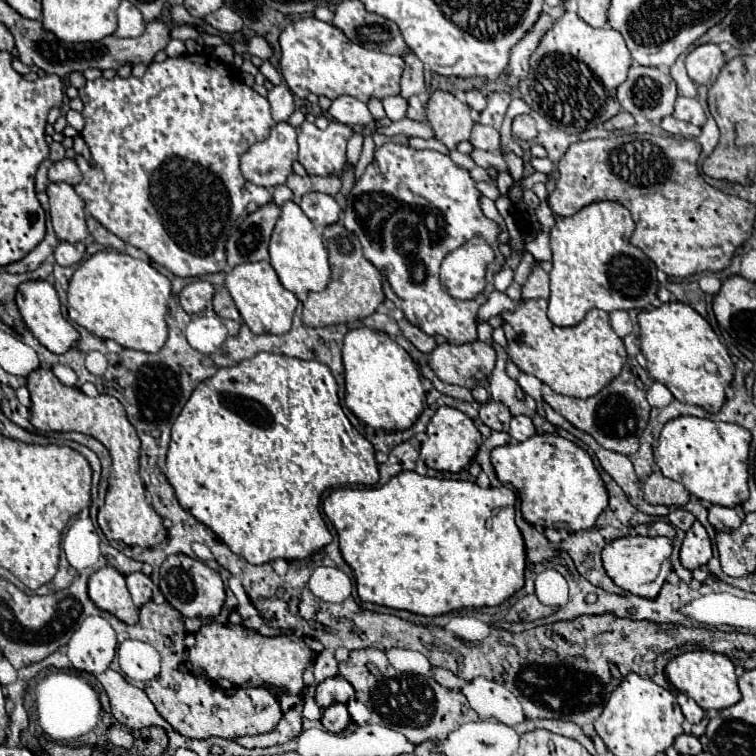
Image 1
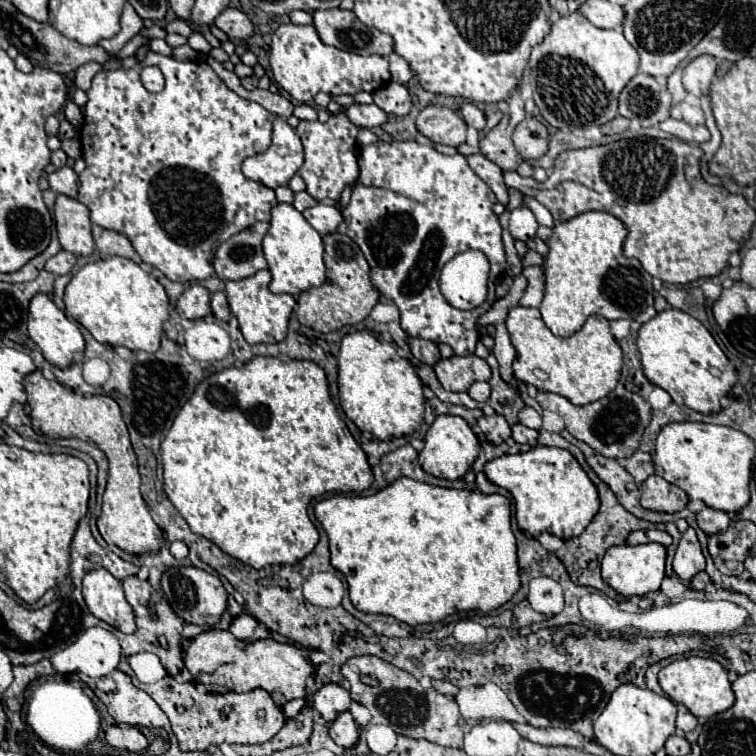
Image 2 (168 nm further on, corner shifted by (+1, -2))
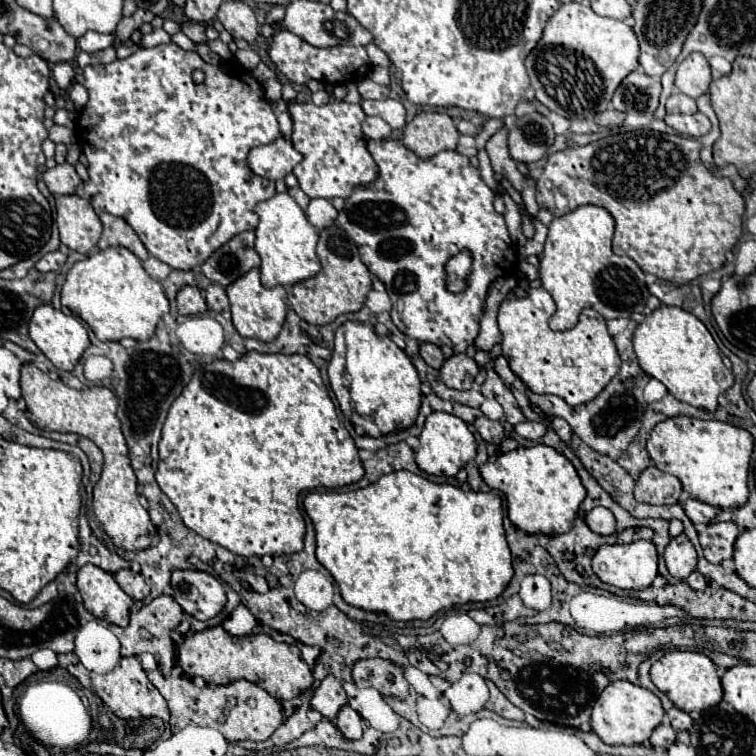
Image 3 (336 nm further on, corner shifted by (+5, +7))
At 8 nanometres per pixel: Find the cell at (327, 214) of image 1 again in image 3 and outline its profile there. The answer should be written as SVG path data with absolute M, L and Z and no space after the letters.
M310 199L310 205L306 209L306 217L316 229L324 229L336 221L338 211L332 207L332 203L328 199Z

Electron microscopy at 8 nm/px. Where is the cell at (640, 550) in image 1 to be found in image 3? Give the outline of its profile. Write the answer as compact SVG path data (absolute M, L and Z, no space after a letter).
M652 541L602 545L592 557L594 573L620 589L644 589L658 575L658 553Z

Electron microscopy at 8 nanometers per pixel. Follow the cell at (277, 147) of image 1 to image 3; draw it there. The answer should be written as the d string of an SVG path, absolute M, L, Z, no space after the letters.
M282 135L274 139L268 145L254 147L248 153L248 165L252 173L266 177L270 181L284 179L292 169L302 161L302 153L298 153L290 139L284 139Z

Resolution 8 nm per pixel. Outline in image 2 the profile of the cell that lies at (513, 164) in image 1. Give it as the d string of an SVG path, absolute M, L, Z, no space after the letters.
M516 90L510 98L510 112L500 120L500 124L488 132L488 136L480 142L482 154L498 164L504 172L516 170L520 164L520 156L512 144L512 132L514 128L526 118L524 112L524 100L520 98L520 90Z

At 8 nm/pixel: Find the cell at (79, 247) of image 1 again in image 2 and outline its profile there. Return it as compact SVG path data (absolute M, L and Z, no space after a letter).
M60 250L56 256L52 256L52 258L46 262L44 270L52 272L52 274L58 274L58 276L64 276L64 274L68 274L68 272L74 268L74 264L76 264L76 256L74 256L72 252Z

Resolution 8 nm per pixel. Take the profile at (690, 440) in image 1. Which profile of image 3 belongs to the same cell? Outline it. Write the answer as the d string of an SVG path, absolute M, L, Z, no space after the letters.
M670 417L658 423L648 437L650 459L660 471L680 479L682 489L694 499L718 509L740 507L748 501L748 469L754 437L746 429L724 421L702 421L694 417Z

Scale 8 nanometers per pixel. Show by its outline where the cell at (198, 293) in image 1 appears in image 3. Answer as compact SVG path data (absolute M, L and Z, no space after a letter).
M186 285L178 291L178 313L180 315L202 315L208 311L206 299L196 285Z

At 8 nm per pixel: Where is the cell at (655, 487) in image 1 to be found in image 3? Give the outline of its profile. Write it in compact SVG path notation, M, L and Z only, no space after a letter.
M650 465L642 471L642 475L636 481L634 499L650 505L672 505L678 503L680 493L682 485L674 475L668 475L658 467Z

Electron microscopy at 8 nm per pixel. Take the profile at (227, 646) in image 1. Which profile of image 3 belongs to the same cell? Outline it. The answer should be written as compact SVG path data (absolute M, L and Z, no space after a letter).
M220 625L188 635L178 649L178 663L184 673L198 675L204 681L216 685L228 685L238 679L252 681L266 689L278 701L298 697L314 681L312 671L302 659L302 653L296 645L278 643L270 635L234 637L226 633Z

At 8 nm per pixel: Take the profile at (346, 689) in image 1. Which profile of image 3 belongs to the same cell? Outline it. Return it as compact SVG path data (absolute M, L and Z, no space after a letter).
M328 675L318 685L318 689L312 693L310 703L312 703L312 709L316 709L320 715L334 721L338 711L346 705L346 701L348 701L348 695L346 695L342 683L334 675Z

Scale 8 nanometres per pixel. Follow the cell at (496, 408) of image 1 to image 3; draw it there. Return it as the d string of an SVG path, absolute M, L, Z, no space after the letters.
M480 415L480 417L474 421L474 425L476 425L478 433L482 435L482 439L488 441L488 443L498 445L498 443L504 439L504 427L502 427L502 421L492 421L492 419Z

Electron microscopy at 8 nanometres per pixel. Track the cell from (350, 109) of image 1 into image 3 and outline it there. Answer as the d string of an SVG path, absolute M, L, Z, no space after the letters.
M364 99L360 105L362 105L366 115L382 117L392 129L402 129L404 123L406 123L406 109L400 101L394 101L394 99L382 99L382 101Z

